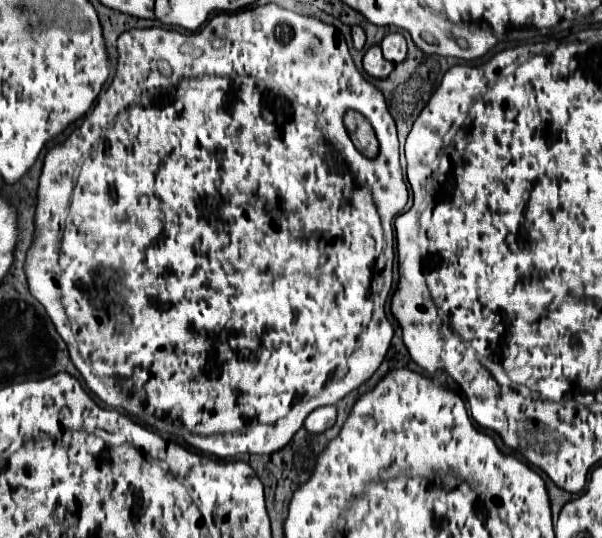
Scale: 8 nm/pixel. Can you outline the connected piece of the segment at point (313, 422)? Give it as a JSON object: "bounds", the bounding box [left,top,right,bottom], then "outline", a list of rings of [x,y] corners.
{"bounds":[304,406,336,434],"outline":[[[320,406],[306,418],[304,428],[312,434],[320,434],[332,428],[334,422],[336,422],[336,406]]]}

